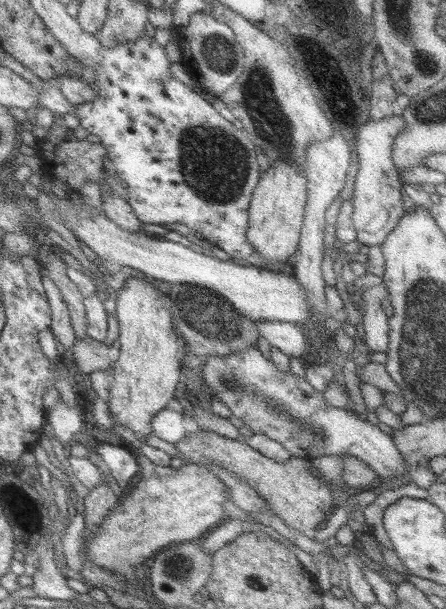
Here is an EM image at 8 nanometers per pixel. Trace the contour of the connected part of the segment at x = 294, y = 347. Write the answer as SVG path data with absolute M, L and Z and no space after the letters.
M258 322L255 328L258 335L262 336L272 348L289 357L302 356L311 347L306 335L300 332L294 324L286 322Z

